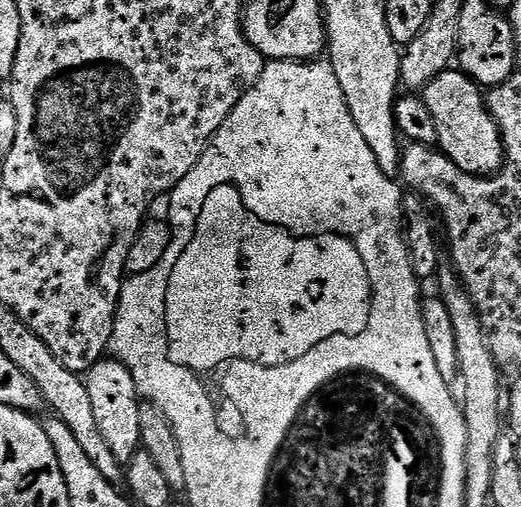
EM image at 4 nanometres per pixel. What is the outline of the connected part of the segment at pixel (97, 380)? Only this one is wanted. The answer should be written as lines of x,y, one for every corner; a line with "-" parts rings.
103,358
92,366
84,376
88,386
88,399
92,402
92,414
102,435
108,442
111,454
118,459
119,465
125,466
142,447
140,438
140,406
143,401
138,395
138,387
132,374
117,358

